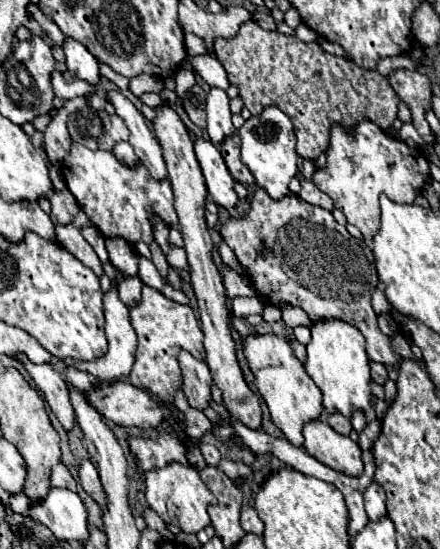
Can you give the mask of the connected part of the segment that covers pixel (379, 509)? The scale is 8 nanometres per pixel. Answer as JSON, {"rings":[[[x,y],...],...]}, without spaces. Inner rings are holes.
{"rings":[[[372,483],[364,493],[364,507],[368,513],[368,519],[382,519],[386,515],[386,493],[378,483]]]}

